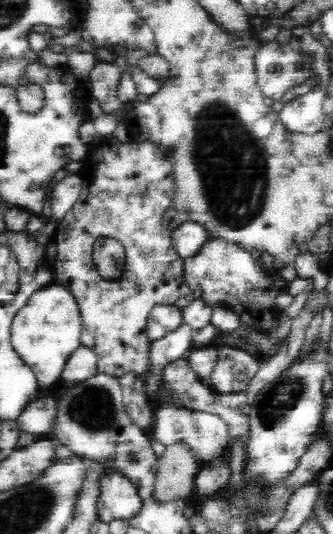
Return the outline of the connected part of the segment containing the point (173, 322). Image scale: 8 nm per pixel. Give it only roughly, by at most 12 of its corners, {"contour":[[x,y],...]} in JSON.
{"contour":[[171,304],[150,308],[146,333],[162,339],[183,322],[182,310]]}

